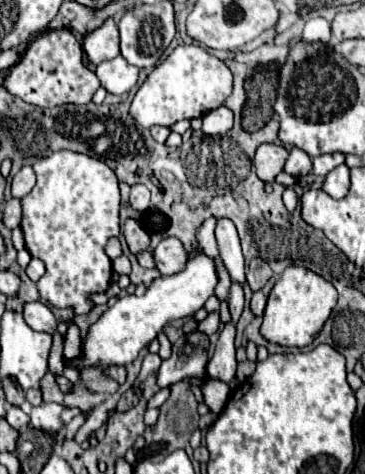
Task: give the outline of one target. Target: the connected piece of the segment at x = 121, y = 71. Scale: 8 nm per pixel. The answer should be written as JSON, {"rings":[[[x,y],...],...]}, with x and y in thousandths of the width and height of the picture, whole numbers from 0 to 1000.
{"rings":[[[332,116],[299,129],[282,129],[266,137],[266,162],[277,171],[277,179],[310,196],[310,200],[337,200],[348,196],[370,175],[375,175],[375,158],[381,146],[359,133],[348,133]]]}

